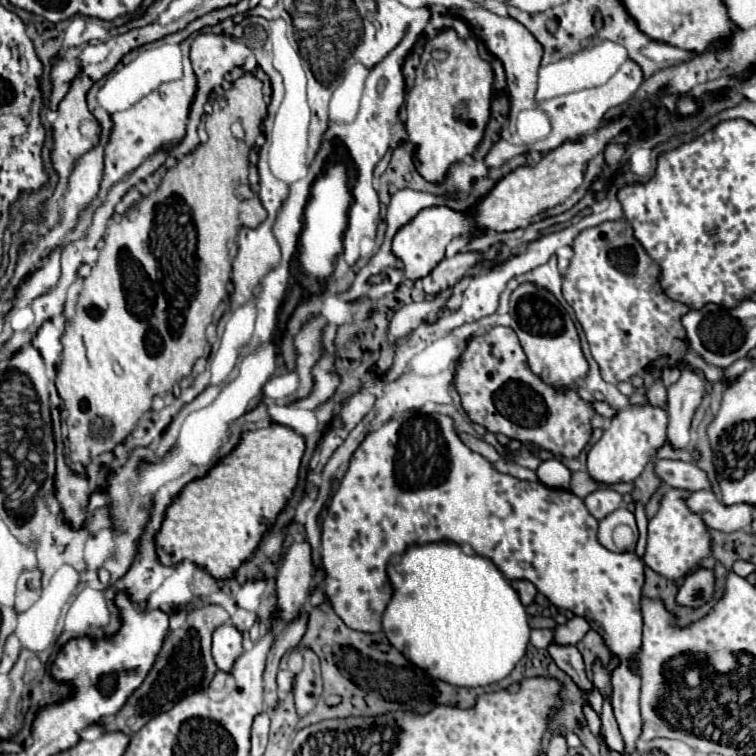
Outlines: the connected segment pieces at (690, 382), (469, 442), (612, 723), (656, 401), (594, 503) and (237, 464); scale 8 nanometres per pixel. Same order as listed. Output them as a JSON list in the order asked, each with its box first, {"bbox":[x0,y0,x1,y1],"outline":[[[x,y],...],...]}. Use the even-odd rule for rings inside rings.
[{"bbox":[668,364,706,448],"outline":[[[682,364],[682,374],[680,380],[676,384],[672,384],[668,388],[668,442],[674,448],[688,448],[690,446],[690,420],[694,416],[694,410],[698,408],[698,404],[702,402],[706,394],[706,382],[700,374],[694,372],[694,368],[690,368],[688,364]]]},{"bbox":[460,434,500,464],"outline":[[[460,434],[460,438],[464,440],[464,444],[466,444],[470,450],[482,454],[482,456],[484,456],[486,460],[490,460],[492,464],[500,460],[500,454],[498,454],[486,440],[482,440],[482,438],[472,438],[472,436],[468,436],[468,434]]]},{"bbox":[600,702,624,754],"outline":[[[604,702],[600,720],[602,720],[602,728],[604,728],[604,742],[606,742],[606,746],[608,746],[612,752],[624,754],[624,740],[622,740],[622,734],[620,734],[620,730],[618,730],[618,724],[616,724],[616,720],[614,720],[610,702]]]},{"bbox":[648,372,666,408],"outline":[[[654,372],[656,374],[656,384],[648,390],[648,402],[650,406],[658,406],[658,408],[666,408],[666,388],[660,380],[660,372]]]},{"bbox":[584,488,622,520],"outline":[[[598,488],[596,492],[592,492],[592,494],[588,494],[586,498],[584,498],[584,502],[586,502],[586,508],[590,510],[590,514],[596,518],[596,520],[602,520],[602,518],[606,518],[608,514],[612,514],[616,508],[620,508],[620,504],[622,504],[622,496],[616,492],[616,490],[602,490],[602,488]]]},{"bbox":[156,422,306,580],"outline":[[[272,422],[264,428],[244,432],[236,450],[222,458],[214,466],[214,470],[210,470],[204,478],[190,482],[166,510],[162,530],[156,536],[156,550],[160,562],[166,566],[176,566],[182,560],[190,560],[196,566],[210,572],[216,580],[232,578],[242,564],[254,558],[254,552],[262,536],[270,530],[280,512],[290,502],[298,484],[298,472],[304,452],[306,452],[304,436],[282,424]]]}]

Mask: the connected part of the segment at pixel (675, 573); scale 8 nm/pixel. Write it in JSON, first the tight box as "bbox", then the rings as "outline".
{"bbox":[642,488,712,580],"outline":[[[670,488],[660,500],[656,516],[648,522],[648,544],[642,562],[644,566],[668,580],[682,580],[690,568],[694,568],[700,560],[712,554],[710,528],[706,526],[702,516],[694,514],[686,504],[690,494],[690,490]]]}

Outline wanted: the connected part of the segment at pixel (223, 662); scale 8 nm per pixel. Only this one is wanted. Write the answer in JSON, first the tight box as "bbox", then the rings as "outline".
{"bbox":[212,624,244,672],"outline":[[[222,624],[212,636],[212,654],[218,670],[230,672],[238,656],[244,652],[242,634],[232,624]]]}

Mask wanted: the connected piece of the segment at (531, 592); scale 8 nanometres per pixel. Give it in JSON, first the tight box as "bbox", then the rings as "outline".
{"bbox":[512,580,536,606],"outline":[[[518,580],[518,582],[512,582],[512,586],[514,586],[514,590],[518,592],[518,596],[520,596],[520,600],[522,600],[524,606],[530,606],[530,604],[534,602],[534,598],[536,598],[536,588],[534,588],[532,582]]]}

